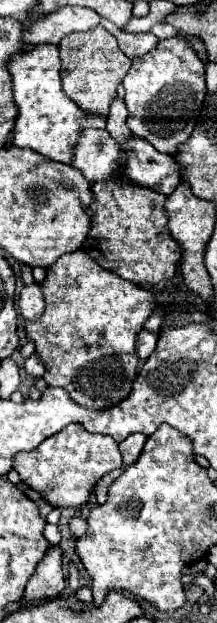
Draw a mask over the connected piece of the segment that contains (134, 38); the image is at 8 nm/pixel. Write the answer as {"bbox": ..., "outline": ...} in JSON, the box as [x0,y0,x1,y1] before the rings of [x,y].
{"bbox":[100,19,158,59],"outline":[[[104,19],[100,23],[102,23],[102,27],[106,27],[118,39],[120,49],[130,59],[136,59],[140,55],[146,55],[148,51],[152,51],[158,45],[158,37],[154,33],[124,33],[124,31],[116,29],[112,23],[108,23]]]}

